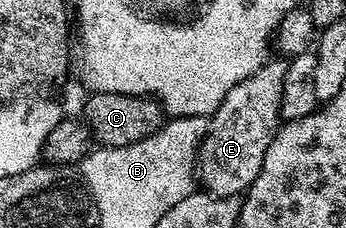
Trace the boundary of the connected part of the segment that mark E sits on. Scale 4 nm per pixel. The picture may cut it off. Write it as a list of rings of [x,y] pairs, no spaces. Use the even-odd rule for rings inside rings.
[[[269,59],[250,78],[238,82],[210,117],[208,133],[196,153],[196,175],[203,191],[213,196],[239,197],[258,178],[262,158],[266,158],[266,150],[282,123],[280,103],[288,65],[280,60]]]

